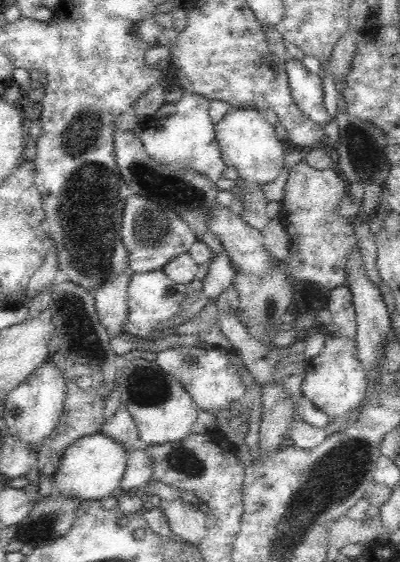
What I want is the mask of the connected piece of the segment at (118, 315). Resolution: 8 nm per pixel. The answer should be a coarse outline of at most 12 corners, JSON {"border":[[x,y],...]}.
{"border":[[129,268],[95,292],[98,320],[112,337],[126,332]]}

